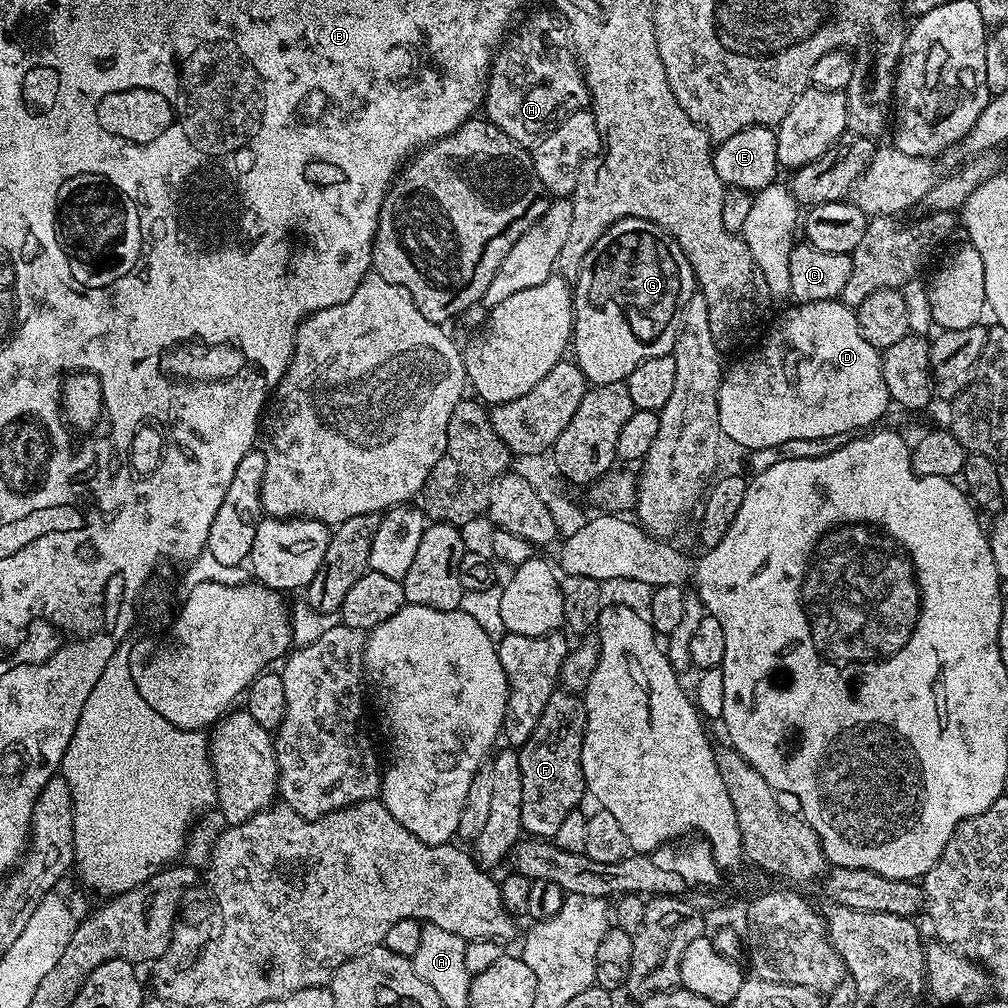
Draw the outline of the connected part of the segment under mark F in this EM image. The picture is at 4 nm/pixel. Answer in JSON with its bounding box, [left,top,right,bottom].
[518,690,588,838]

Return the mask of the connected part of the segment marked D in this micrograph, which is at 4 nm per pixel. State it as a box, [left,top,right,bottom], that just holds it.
[718,299,890,450]

